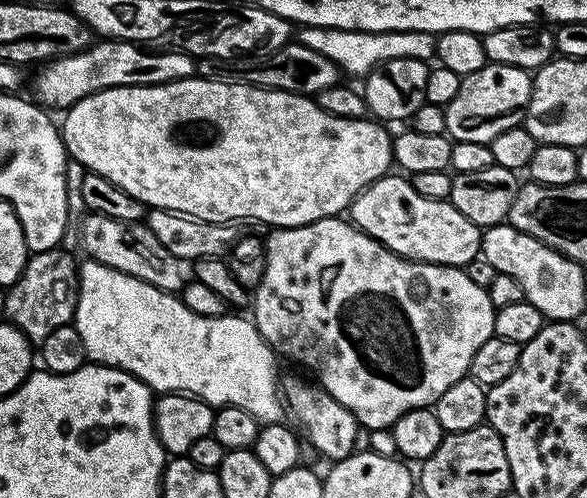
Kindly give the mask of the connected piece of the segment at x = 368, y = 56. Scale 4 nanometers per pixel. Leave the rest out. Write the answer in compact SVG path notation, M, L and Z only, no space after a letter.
M306 25L299 30L299 44L318 51L318 55L326 55L345 74L368 74L371 69L381 65L383 61L409 57L419 61L431 62L436 55L435 33L422 31L402 31L401 33L360 33L357 29L327 29L317 25Z

